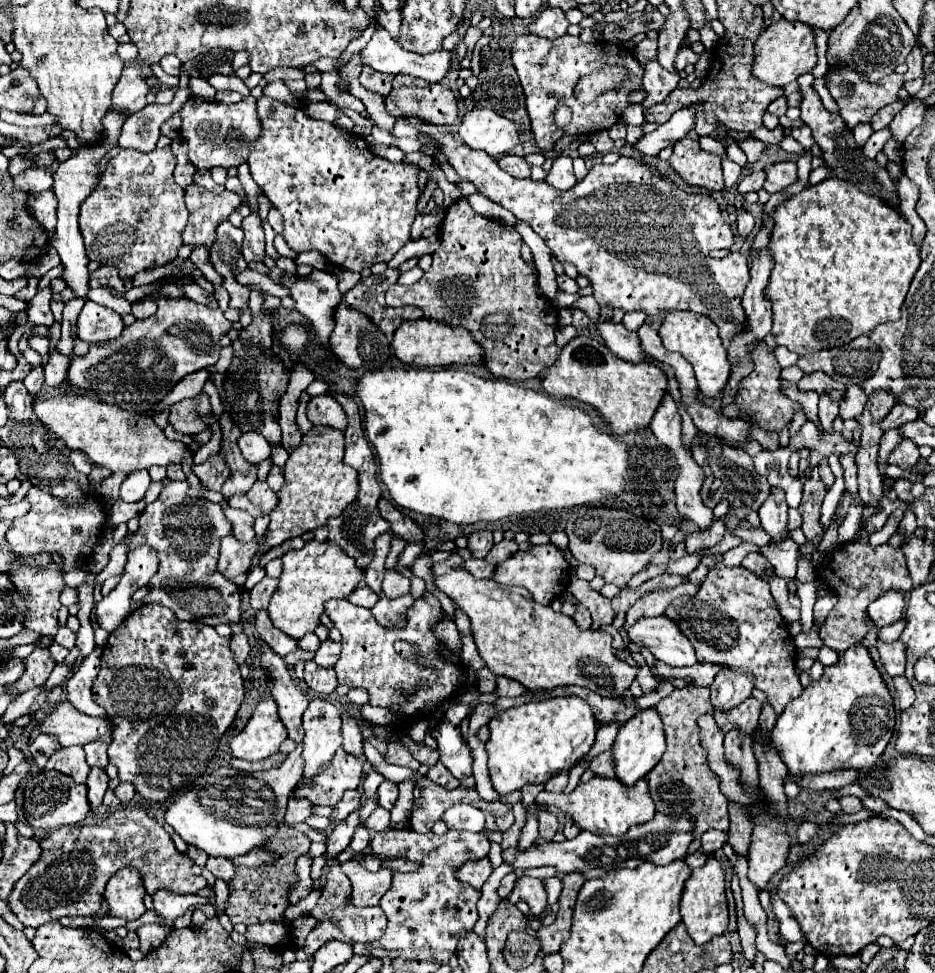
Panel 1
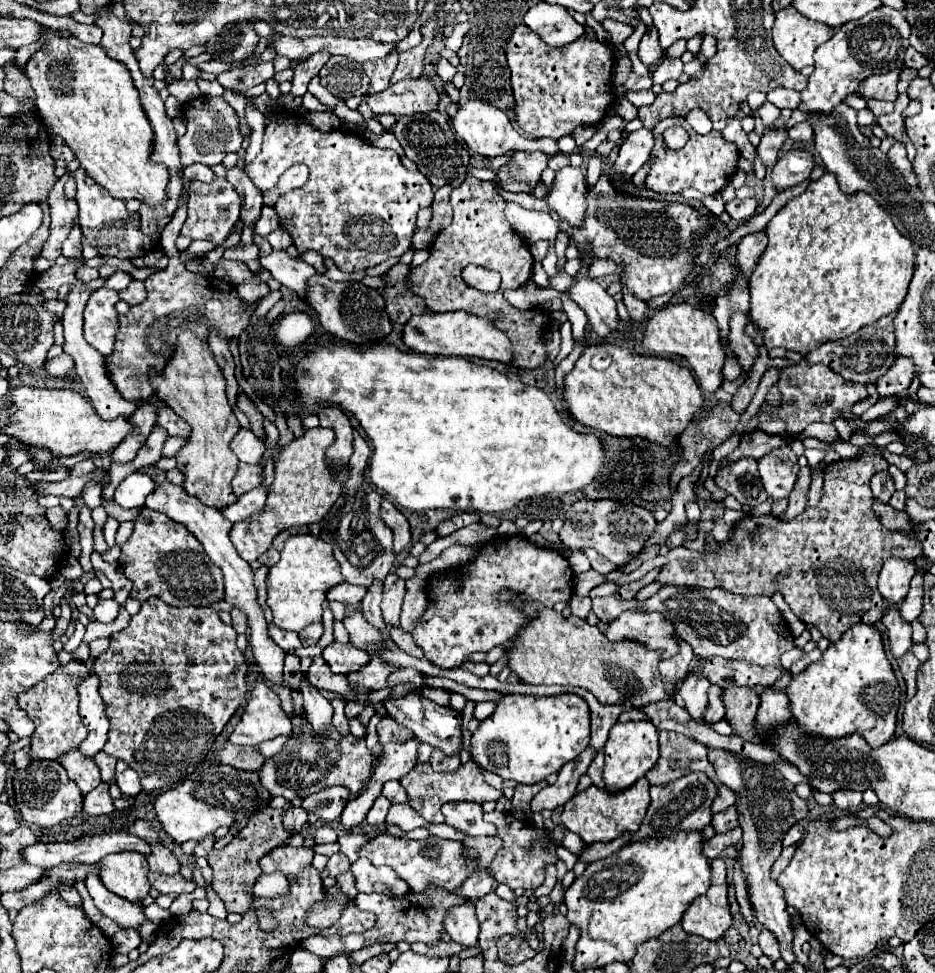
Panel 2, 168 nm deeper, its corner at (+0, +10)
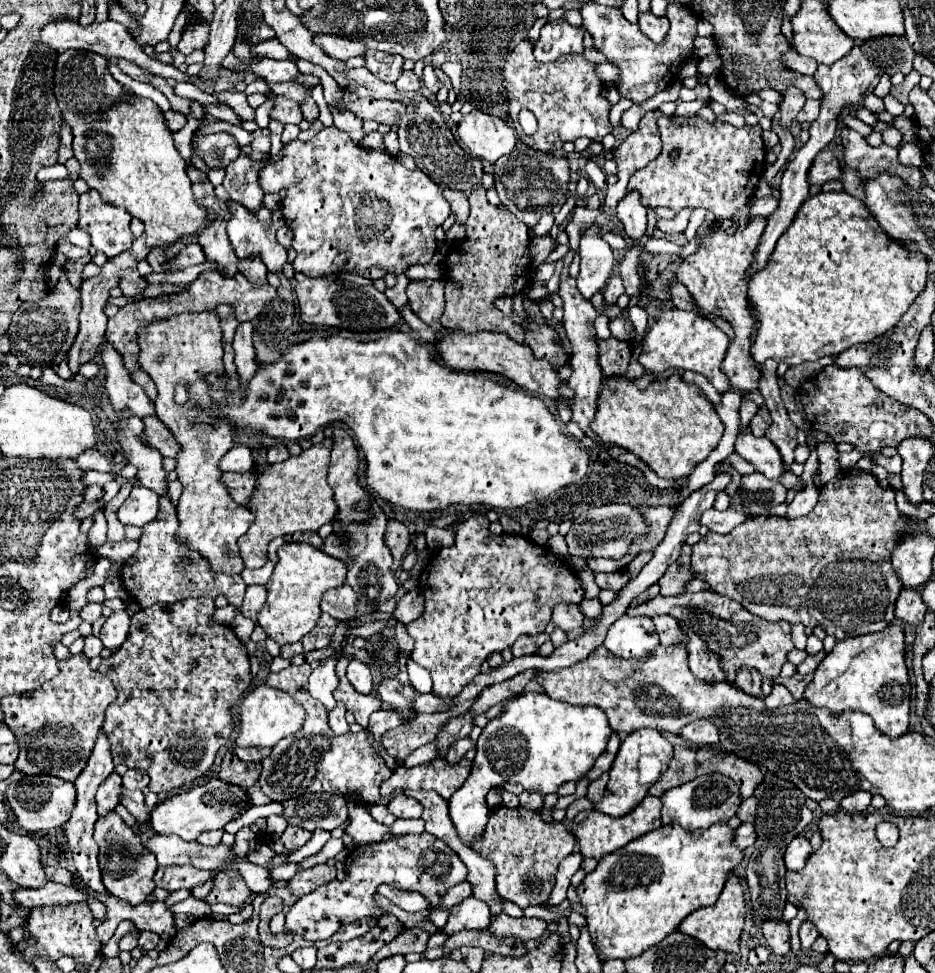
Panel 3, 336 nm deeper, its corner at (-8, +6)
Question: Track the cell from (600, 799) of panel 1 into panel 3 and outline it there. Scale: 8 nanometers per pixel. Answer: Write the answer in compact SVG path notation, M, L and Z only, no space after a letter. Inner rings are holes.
M646 796L630 814L626 814L622 818L604 816L598 810L586 810L586 812L580 812L574 818L574 822L572 822L572 834L576 836L578 848L580 848L580 852L582 852L584 858L600 860L602 856L612 854L618 848L626 846L634 838L640 838L640 836L644 836L644 834L660 828L662 826L660 812L662 812L662 802L660 802L660 798L654 798L654 796Z

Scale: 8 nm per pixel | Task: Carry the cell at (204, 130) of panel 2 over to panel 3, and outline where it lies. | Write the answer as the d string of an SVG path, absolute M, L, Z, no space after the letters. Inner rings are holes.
M220 132L220 134L208 134L198 136L194 140L194 154L200 156L208 168L226 168L232 160L238 158L240 148L232 134Z

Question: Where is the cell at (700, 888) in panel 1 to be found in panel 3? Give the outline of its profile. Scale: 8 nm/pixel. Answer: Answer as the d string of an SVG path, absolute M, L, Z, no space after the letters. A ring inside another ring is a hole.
M732 874L714 906L700 908L692 914L688 914L682 924L678 926L680 932L700 940L706 944L710 950L722 950L726 954L738 954L740 952L740 934L744 928L744 916L746 916L746 898L744 898L744 888L740 886L738 878Z

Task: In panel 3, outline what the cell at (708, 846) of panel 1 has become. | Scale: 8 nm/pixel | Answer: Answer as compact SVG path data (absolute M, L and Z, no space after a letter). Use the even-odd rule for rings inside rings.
M750 796L748 800L744 800L744 802L740 804L736 816L738 816L742 822L754 822L754 818L756 818L756 806L758 806L758 798L756 798L756 796Z

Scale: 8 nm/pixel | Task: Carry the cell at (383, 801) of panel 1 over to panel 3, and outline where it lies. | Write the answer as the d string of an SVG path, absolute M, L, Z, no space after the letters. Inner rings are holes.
M396 794L396 796L390 800L388 810L390 810L396 818L420 818L420 814L422 814L420 802L414 800L414 798L408 798L408 796L404 796L404 794Z

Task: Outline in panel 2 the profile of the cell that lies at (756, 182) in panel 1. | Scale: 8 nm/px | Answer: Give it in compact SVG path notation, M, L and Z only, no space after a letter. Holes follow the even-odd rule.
M782 110L782 116L774 122L776 130L774 132L766 132L762 136L762 142L758 146L758 158L762 160L762 164L766 168L774 166L776 164L776 158L778 158L778 148L782 146L782 142L788 138L788 132L786 132L786 122L790 118L792 110Z

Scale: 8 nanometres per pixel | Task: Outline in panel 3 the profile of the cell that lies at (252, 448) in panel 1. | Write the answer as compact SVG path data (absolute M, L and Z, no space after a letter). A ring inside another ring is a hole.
M246 446L230 448L220 460L220 472L250 472L252 466L252 454Z

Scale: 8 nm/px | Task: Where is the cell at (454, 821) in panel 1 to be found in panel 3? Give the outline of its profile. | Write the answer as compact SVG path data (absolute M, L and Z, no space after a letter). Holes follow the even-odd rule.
M522 692L504 702L502 712L486 724L476 742L476 758L468 780L448 800L450 818L464 844L474 842L476 836L480 840L490 813L486 794L492 788L516 782L528 792L556 792L560 784L576 782L590 772L610 734L608 718L596 706L572 706L538 692Z

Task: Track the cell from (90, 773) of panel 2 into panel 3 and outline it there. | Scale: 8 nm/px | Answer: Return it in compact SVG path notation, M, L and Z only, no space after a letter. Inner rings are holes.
M112 772L98 788L96 792L96 806L98 806L98 816L106 816L120 804L120 790L122 790L122 778Z

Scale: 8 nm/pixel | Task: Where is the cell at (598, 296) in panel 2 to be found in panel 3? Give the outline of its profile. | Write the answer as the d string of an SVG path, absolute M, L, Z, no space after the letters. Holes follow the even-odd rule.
M584 238L580 242L578 254L582 258L580 274L576 278L578 290L584 298L590 300L592 294L600 292L606 286L614 266L614 256L610 246L598 238Z

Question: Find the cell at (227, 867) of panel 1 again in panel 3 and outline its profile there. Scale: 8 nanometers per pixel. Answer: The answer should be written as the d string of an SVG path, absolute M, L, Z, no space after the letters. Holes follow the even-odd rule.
M208 830L208 832L202 832L196 842L202 844L202 846L216 846L220 842L222 834L224 834L222 830Z

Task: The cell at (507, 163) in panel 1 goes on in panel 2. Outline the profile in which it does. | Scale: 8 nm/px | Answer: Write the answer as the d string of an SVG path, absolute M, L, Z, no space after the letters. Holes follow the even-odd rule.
M514 152L512 160L500 168L498 182L512 192L528 192L548 164L544 152Z

